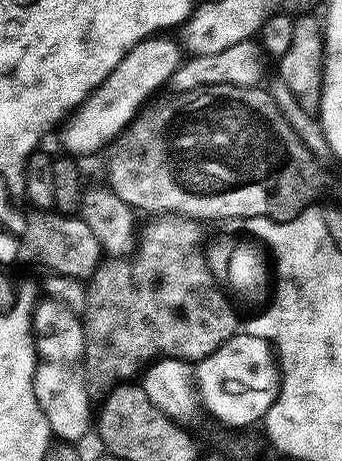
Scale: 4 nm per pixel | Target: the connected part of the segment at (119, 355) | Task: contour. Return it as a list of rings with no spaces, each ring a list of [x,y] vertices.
[[[172,212],[152,218],[155,219],[143,232],[141,230],[137,249],[130,260],[100,261],[86,279],[86,302],[81,307],[83,373],[86,385],[92,391],[110,392],[116,386],[134,379],[131,377],[135,373],[138,375],[156,360],[207,358],[240,329],[241,318],[235,315],[236,307],[220,292],[216,275],[211,275],[211,266],[203,255],[200,223],[194,217]]]

